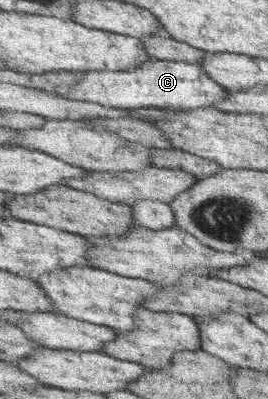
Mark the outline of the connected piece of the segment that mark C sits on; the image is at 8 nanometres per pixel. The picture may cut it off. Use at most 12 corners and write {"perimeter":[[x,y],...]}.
{"perimeter":[[192,62],[88,71],[73,100],[116,109],[212,107],[230,90]]}

